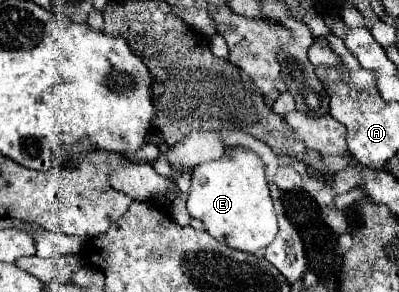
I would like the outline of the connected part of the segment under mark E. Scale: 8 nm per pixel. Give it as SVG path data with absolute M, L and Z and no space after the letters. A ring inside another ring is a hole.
M226 148L226 156L220 160L192 170L188 212L192 218L202 220L204 230L218 242L248 254L262 254L278 232L274 204L264 178L264 164L254 152L250 154L242 148Z

